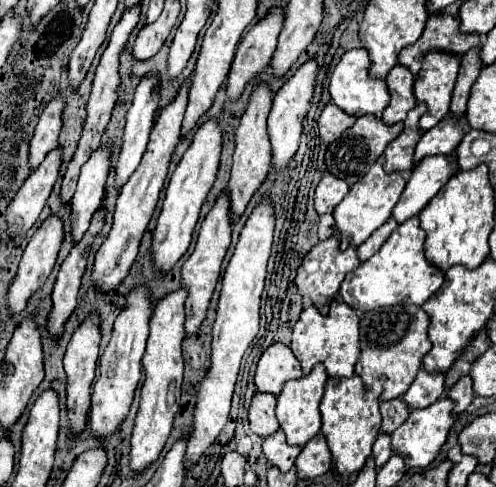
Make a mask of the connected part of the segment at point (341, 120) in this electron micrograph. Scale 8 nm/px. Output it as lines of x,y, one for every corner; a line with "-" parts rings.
326,104
326,108
322,110
320,118
318,118
318,134
322,138
322,142
330,144
336,138
340,138
340,134
350,128
356,122
356,118
348,112
344,112
342,108
338,108
336,104

